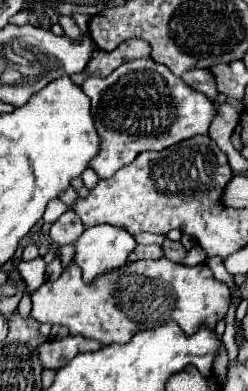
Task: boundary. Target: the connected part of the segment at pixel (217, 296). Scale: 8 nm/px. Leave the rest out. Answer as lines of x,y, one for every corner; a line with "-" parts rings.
167,258
129,262
109,274
103,274
93,284
83,284
82,272
71,262
65,272
53,282
31,292
31,316
37,322
67,326
71,334
81,334
99,340
103,346
127,344
137,332
151,330
163,322
177,322
191,336
201,326
215,328
225,318
231,302
229,288
217,282
209,266
181,266

